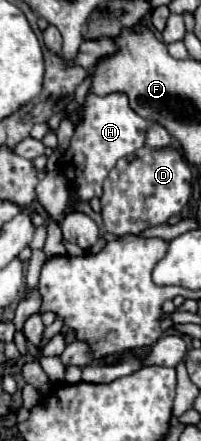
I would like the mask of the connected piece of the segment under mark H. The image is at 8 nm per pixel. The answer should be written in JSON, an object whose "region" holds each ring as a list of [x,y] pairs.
{"region":[[[89,94],[85,98],[83,118],[77,122],[71,146],[67,150],[67,154],[71,154],[71,162],[65,164],[65,176],[75,186],[77,196],[85,202],[91,200],[93,196],[101,196],[103,180],[107,178],[115,162],[141,148],[145,144],[145,132],[147,132],[147,122],[129,108],[127,96],[109,94],[101,98]]]}

